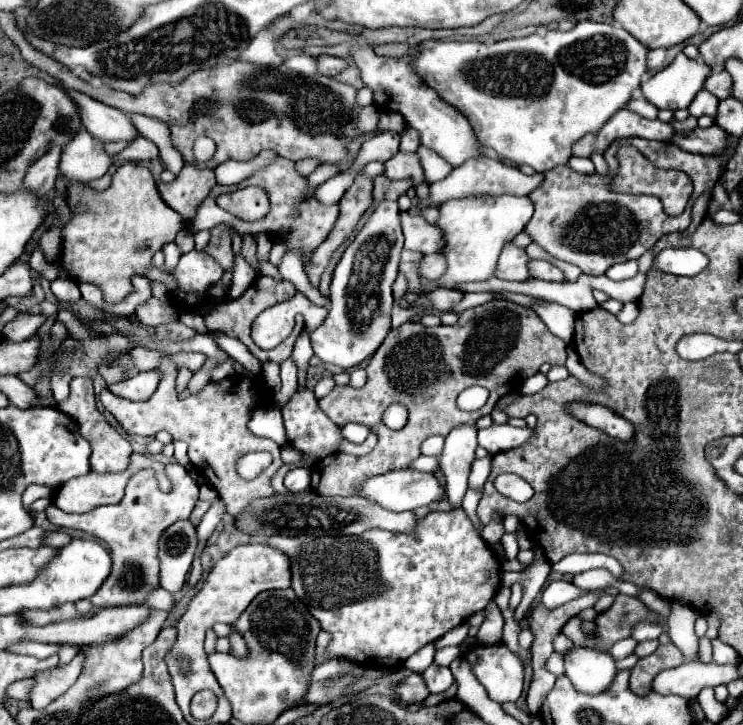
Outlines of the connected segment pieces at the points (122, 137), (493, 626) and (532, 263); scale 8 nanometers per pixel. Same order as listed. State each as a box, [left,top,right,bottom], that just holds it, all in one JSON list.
[[67,91,139,143],[477,601,504,645],[528,260,565,282]]

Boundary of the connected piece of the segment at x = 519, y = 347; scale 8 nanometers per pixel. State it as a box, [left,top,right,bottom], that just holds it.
[311,299,567,497]

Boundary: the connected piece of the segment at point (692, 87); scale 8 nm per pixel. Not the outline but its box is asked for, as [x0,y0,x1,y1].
[641,53,711,111]

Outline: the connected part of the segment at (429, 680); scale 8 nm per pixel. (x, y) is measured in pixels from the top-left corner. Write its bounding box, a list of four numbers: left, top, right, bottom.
[421,663,453,693]

